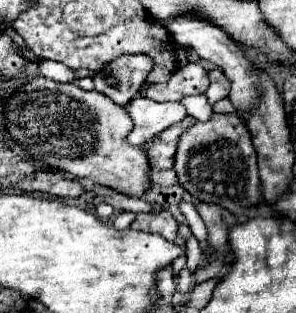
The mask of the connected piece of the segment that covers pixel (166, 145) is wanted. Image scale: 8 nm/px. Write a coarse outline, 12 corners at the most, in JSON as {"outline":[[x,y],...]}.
{"outline":[[193,117],[165,129],[147,141],[149,169],[173,167],[179,135],[193,123]]}

